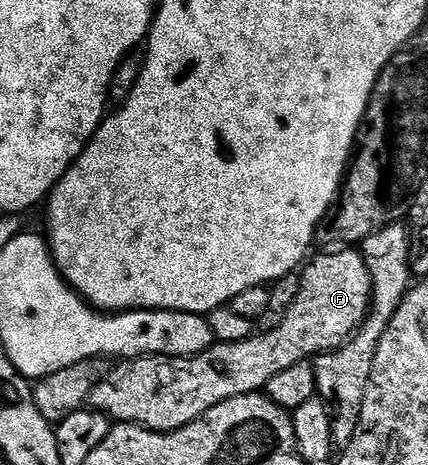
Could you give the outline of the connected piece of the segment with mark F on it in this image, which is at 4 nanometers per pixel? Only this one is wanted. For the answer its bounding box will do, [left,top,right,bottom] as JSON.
[91,249,372,432]

